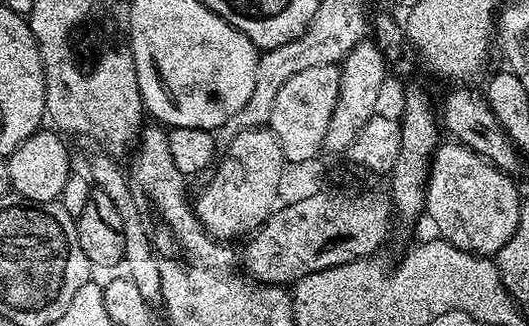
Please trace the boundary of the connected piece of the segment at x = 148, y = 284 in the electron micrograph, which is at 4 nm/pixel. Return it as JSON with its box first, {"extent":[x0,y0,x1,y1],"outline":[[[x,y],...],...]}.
{"extent":[89,152,162,306],"outline":[[[99,152],[92,164],[89,174],[92,183],[103,193],[107,194],[111,202],[115,205],[115,210],[119,213],[119,218],[123,221],[123,236],[124,236],[124,261],[123,266],[129,280],[135,283],[138,287],[139,294],[143,300],[150,306],[161,304],[162,287],[160,285],[160,275],[158,260],[154,256],[153,247],[150,246],[150,238],[148,228],[145,225],[145,220],[139,214],[139,208],[135,203],[134,195],[131,194],[128,175],[124,169],[114,161],[112,155],[105,152]]]}

